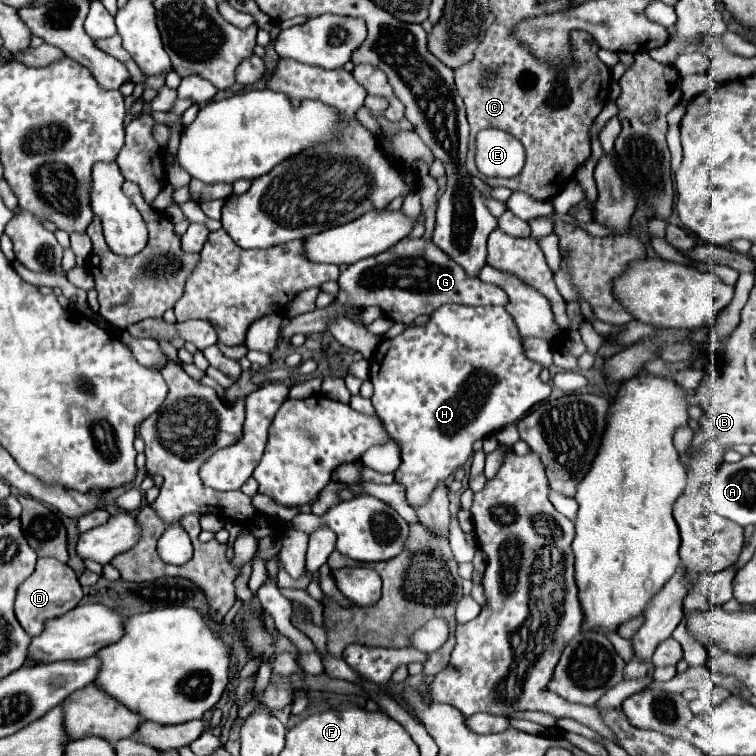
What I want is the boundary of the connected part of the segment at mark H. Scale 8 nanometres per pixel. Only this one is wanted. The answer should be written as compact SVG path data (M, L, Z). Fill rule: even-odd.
M445 304L431 314L425 326L409 326L393 340L385 338L375 348L369 364L375 386L371 402L387 434L399 446L401 464L393 476L405 488L405 498L411 508L423 506L431 492L469 460L477 440L495 434L505 424L521 420L537 402L551 394L551 384L539 378L543 366L525 356L517 324L503 306L473 308Z

